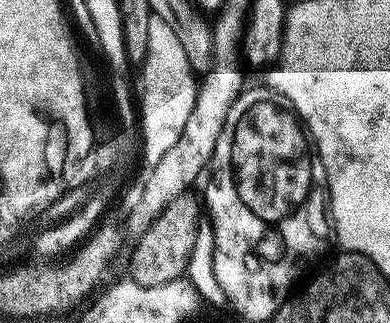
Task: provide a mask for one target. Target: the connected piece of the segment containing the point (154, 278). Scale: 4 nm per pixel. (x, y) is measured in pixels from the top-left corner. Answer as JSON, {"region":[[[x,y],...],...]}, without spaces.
{"region":[[[193,194],[176,196],[175,199],[153,219],[153,225],[136,241],[137,249],[133,252],[133,272],[131,272],[131,279],[139,286],[147,286],[148,288],[151,286],[163,286],[172,280],[182,279],[182,277],[186,275],[189,267],[189,259],[195,250],[197,234],[202,231],[202,228],[203,204],[201,212],[201,204],[193,197]]]}

